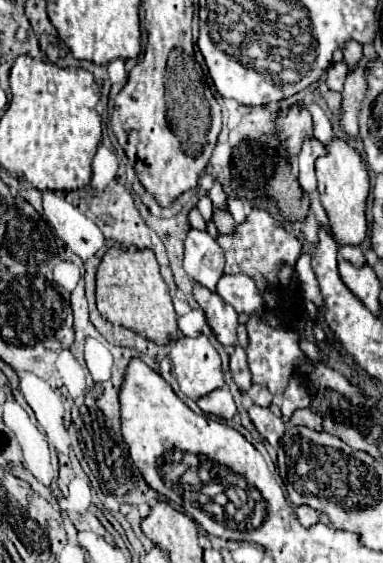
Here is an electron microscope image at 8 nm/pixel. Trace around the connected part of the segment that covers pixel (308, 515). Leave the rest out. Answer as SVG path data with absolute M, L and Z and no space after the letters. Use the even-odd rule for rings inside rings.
M302 505L302 507L294 507L294 511L296 511L296 517L298 517L298 521L300 521L304 527L312 527L312 525L316 525L316 523L330 525L330 521L328 521L328 517L326 517L324 513L320 513L320 511L314 511L314 509L306 507L306 505Z

